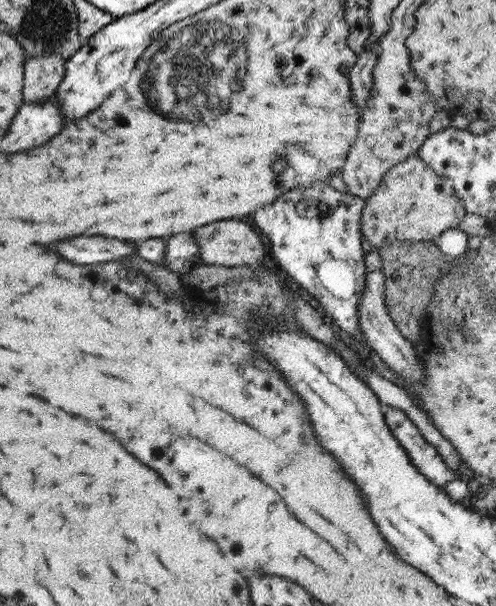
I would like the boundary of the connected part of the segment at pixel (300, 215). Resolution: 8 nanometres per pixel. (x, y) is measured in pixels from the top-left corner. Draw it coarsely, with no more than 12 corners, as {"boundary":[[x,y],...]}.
{"boundary":[[327,181],[252,212],[280,269],[360,342],[363,201]]}

